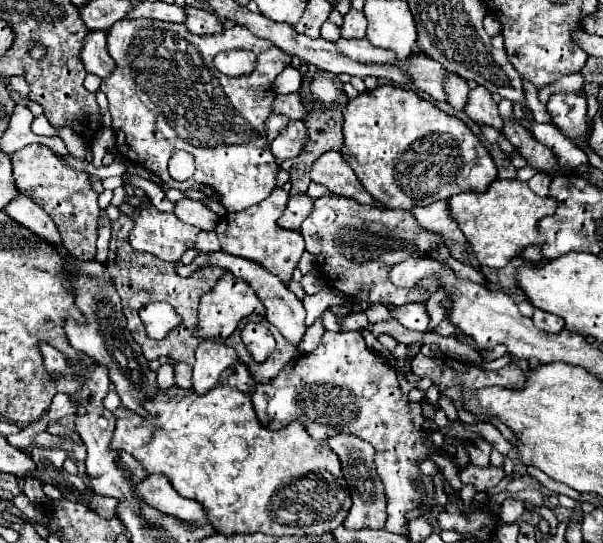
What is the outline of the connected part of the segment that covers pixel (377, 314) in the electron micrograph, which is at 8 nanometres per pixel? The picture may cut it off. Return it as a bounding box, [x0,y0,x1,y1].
[366,305,392,323]

